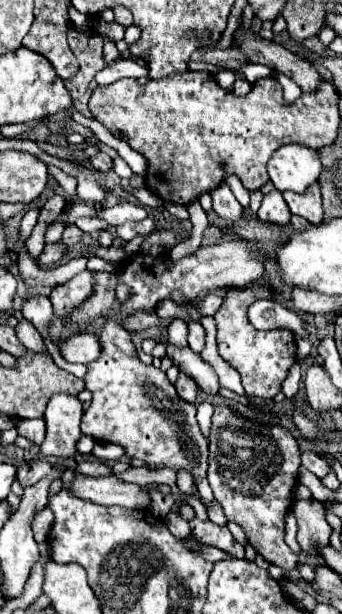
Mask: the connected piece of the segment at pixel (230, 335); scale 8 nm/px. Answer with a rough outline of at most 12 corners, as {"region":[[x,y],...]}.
{"region":[[268,286],[228,290],[214,314],[220,356],[248,396],[274,398],[296,362],[290,330],[246,310]]}

